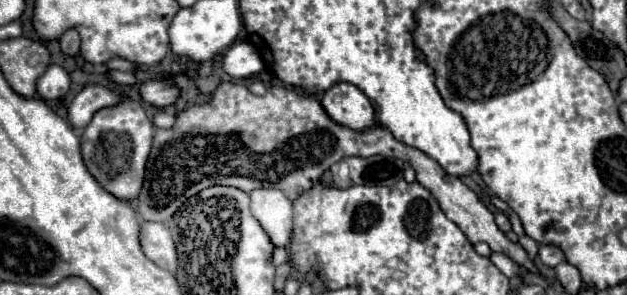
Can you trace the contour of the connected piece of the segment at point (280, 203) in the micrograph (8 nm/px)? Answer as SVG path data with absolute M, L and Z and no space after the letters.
M253 189L251 213L275 247L287 247L293 223L293 205L279 189Z

